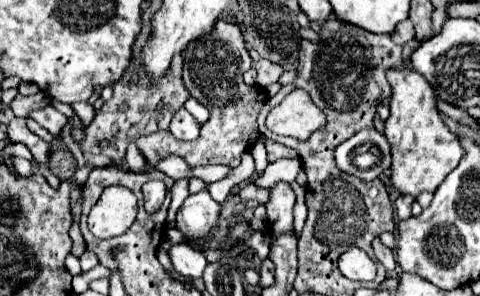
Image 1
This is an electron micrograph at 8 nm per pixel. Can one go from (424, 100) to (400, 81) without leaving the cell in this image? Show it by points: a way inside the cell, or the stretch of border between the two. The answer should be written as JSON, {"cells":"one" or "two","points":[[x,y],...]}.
{"cells":"one","points":[[423,111]]}

